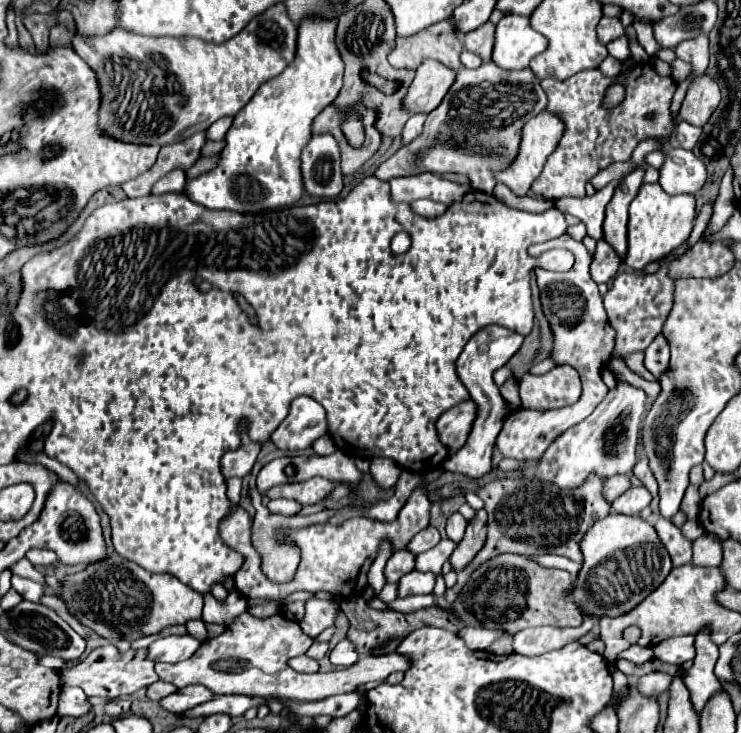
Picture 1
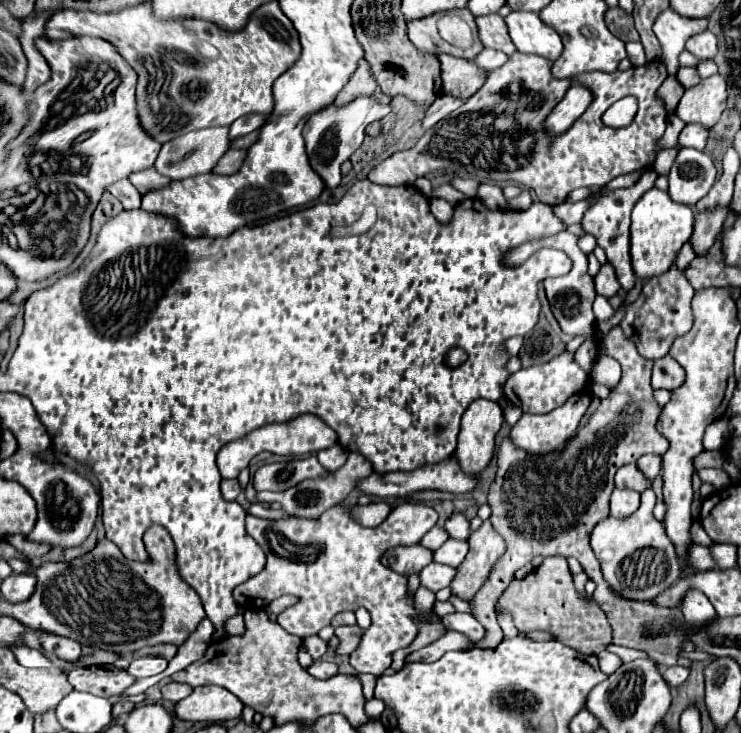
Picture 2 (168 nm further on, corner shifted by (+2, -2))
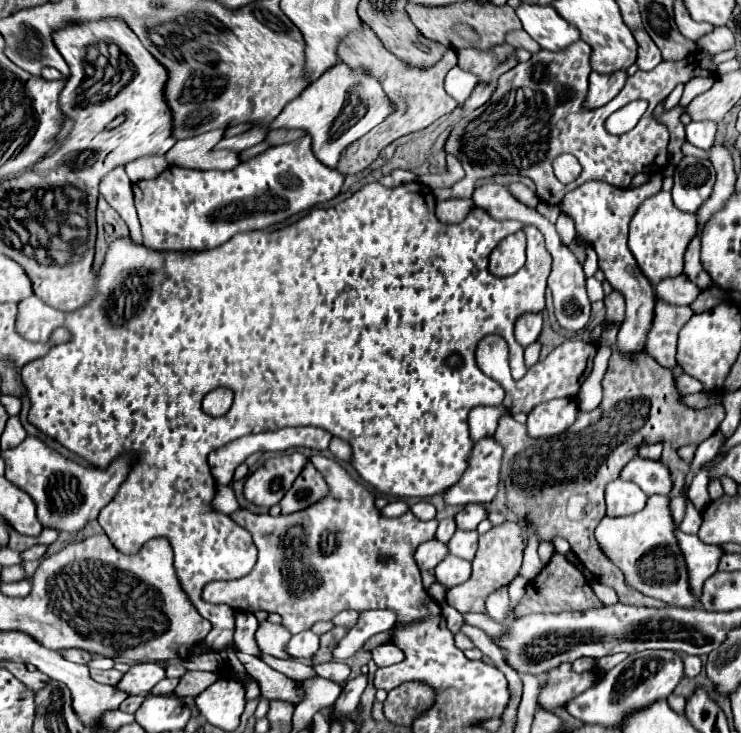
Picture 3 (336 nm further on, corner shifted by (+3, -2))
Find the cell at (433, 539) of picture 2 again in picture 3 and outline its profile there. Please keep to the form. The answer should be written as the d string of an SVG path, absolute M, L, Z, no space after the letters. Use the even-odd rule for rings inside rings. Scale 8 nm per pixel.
M444 518L444 520L440 520L436 538L438 538L440 542L448 542L454 532L456 532L456 522L454 522L454 518Z

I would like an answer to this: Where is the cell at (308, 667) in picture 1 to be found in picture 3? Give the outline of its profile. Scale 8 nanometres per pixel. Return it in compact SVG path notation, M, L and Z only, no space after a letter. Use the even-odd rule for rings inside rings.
M336 660L326 662L326 664L318 664L314 668L316 668L318 676L322 676L326 680L332 680L332 682L338 682L338 684L346 682L348 674L350 674L350 668L344 662L336 662Z

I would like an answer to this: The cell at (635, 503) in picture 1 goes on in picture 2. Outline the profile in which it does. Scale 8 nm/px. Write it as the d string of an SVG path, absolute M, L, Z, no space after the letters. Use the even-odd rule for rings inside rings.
M615 488L611 494L611 516L615 518L627 518L639 508L641 494L633 490L619 490Z

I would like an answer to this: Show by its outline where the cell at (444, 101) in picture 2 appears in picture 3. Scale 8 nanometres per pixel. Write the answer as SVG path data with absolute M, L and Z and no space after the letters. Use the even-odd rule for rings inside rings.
M494 82L494 84L478 84L476 90L472 92L470 100L464 104L464 108L466 108L466 110L476 110L476 108L480 108L482 104L486 104L486 100L490 100L490 96L492 96L494 90L496 90L496 82Z

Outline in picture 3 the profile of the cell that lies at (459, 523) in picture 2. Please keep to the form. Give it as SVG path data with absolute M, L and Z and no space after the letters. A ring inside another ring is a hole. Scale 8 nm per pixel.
M468 504L456 514L456 524L460 530L476 530L476 526L488 518L488 512L484 506Z

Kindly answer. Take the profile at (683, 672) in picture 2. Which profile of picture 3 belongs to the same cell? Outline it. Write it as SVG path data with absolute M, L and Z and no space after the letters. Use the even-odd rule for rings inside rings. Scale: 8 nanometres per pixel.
M684 656L684 676L698 676L702 670L702 660L700 656Z

